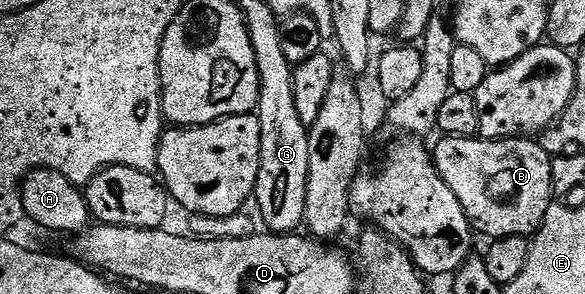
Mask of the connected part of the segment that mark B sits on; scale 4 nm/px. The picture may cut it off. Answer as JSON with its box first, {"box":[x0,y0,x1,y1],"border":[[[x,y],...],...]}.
{"box":[433,137,553,241],"border":[[[443,137],[440,138],[440,140],[440,143],[437,144],[436,147],[433,147],[435,167],[439,171],[439,176],[445,181],[445,185],[449,185],[449,189],[453,189],[457,201],[461,201],[461,209],[465,209],[467,218],[471,221],[472,228],[474,228],[478,234],[480,231],[481,234],[488,235],[488,240],[491,241],[504,239],[505,237],[517,237],[518,235],[524,237],[534,236],[535,232],[538,231],[539,226],[543,223],[545,213],[551,207],[553,202],[549,155],[546,155],[546,153],[535,144],[536,140],[531,137],[520,137],[518,139],[484,139],[482,137],[473,139],[452,139],[450,137]]]}

